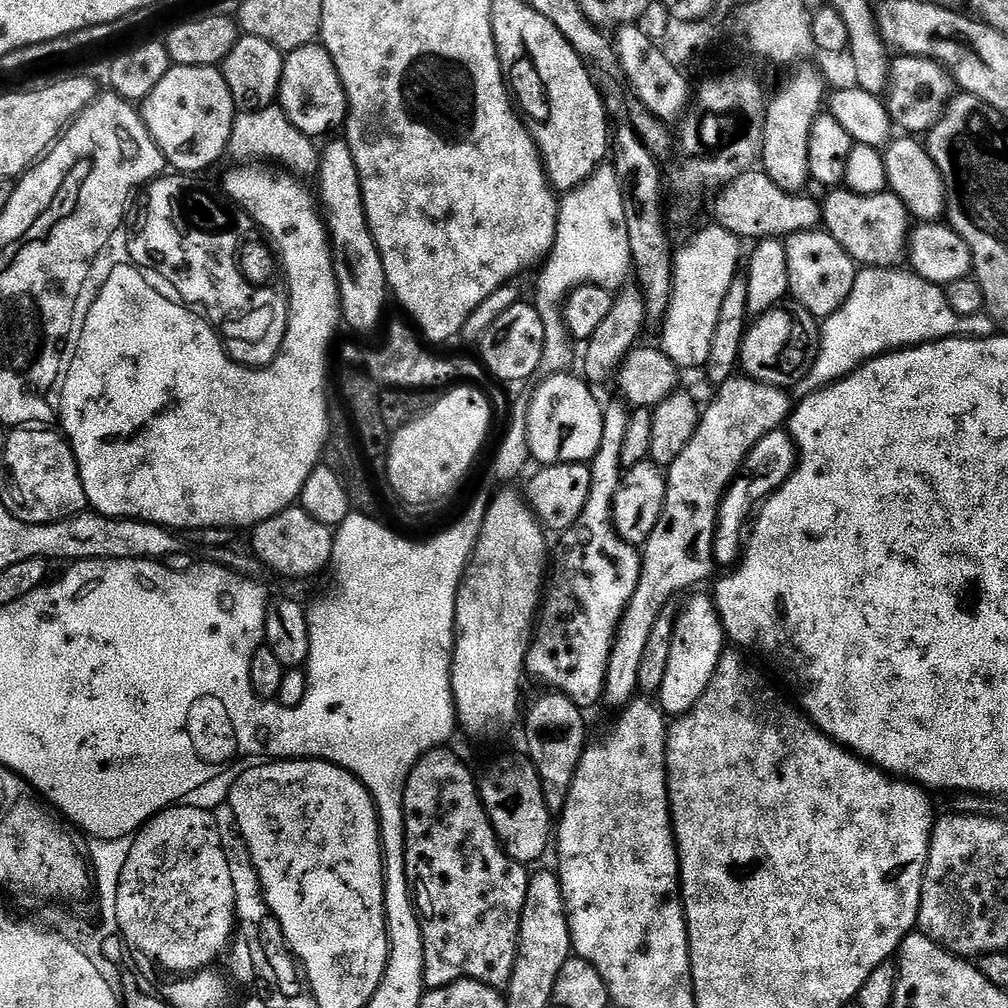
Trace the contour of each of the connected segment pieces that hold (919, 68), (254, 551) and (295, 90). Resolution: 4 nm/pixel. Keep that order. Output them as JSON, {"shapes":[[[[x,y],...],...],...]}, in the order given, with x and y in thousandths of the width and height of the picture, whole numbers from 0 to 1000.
{"shapes":[[[[893,54],[884,61],[879,88],[879,104],[885,115],[886,124],[894,132],[920,133],[924,131],[943,104],[940,102],[943,101],[947,91],[950,91],[950,84],[944,78],[944,72],[928,60],[921,60],[918,56]]],[[[299,502],[285,504],[272,510],[272,514],[264,514],[249,525],[248,532],[249,551],[261,563],[263,560],[268,566],[275,567],[278,571],[287,571],[290,575],[312,571],[329,559],[330,525],[315,518],[314,514],[310,514]]],[[[311,42],[283,55],[276,106],[300,134],[311,137],[324,136],[329,133],[324,131],[344,120],[345,94],[331,65],[331,58],[327,58],[320,43]]]]}

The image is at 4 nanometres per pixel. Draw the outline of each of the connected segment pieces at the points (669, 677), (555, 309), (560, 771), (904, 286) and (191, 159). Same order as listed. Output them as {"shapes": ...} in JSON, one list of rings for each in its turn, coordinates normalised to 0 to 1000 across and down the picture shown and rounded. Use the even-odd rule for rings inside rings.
{"shapes":[[[[687,591],[683,600],[672,610],[670,623],[665,637],[664,655],[661,657],[660,671],[653,686],[653,701],[660,711],[680,710],[700,688],[704,673],[720,645],[720,632],[714,610],[707,592]]],[[[596,165],[582,181],[567,188],[556,198],[552,239],[542,261],[535,267],[536,275],[532,278],[530,304],[541,323],[538,362],[541,370],[559,370],[567,357],[568,342],[558,313],[558,303],[563,291],[579,282],[604,288],[614,287],[620,281],[619,261],[622,263],[624,258],[623,226],[619,222],[619,201],[611,168]],[[548,325],[554,325],[553,329]]],[[[548,685],[544,690],[536,690],[524,706],[524,715],[520,718],[520,734],[524,737],[523,753],[532,761],[534,772],[538,776],[538,788],[542,792],[545,807],[555,808],[562,800],[569,768],[579,751],[584,737],[583,722],[579,719],[580,707],[557,687]]],[[[854,265],[849,272],[847,288],[839,296],[836,306],[820,314],[815,321],[816,332],[813,334],[813,368],[817,368],[818,382],[836,377],[842,369],[849,368],[862,354],[894,345],[908,345],[910,341],[927,341],[931,337],[945,335],[971,335],[985,332],[986,322],[983,313],[951,313],[942,308],[934,283],[924,282],[904,268],[893,270],[889,266]]],[[[171,65],[153,89],[149,90],[141,100],[143,124],[149,137],[157,145],[168,164],[175,166],[179,173],[198,173],[209,163],[218,159],[218,154],[226,151],[226,143],[230,140],[230,122],[235,117],[232,97],[228,93],[228,85],[224,85],[224,77],[217,66],[211,65]]]]}

